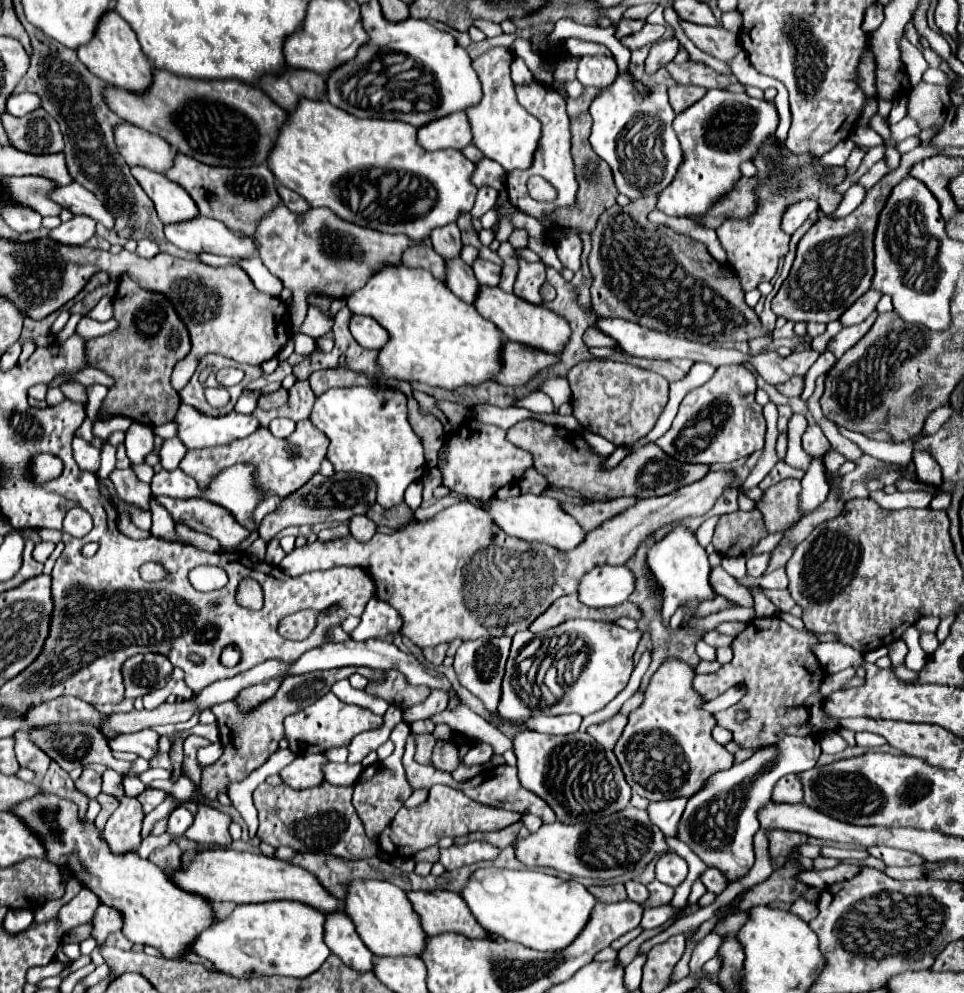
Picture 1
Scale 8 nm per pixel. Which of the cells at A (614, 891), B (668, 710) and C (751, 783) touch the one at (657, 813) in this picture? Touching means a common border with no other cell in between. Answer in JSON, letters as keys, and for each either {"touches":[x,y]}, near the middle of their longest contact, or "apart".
{"A":"apart","B":{"touches":[669,799]},"C":{"touches":[680,818]}}

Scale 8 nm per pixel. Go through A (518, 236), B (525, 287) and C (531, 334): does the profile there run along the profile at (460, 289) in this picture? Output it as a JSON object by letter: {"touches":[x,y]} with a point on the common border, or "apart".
{"A":"apart","B":"apart","C":{"touches":[476,294]}}

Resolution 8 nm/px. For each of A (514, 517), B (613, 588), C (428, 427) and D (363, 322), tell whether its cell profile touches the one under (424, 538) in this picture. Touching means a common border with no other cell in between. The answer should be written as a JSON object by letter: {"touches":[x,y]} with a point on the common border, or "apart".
{"A":{"touches":[527,540]},"B":{"touches":[592,568]},"C":"apart","D":"apart"}

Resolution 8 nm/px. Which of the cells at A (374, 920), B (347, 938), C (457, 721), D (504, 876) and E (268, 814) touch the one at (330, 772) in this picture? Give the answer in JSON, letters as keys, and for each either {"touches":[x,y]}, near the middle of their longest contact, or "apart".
{"A":"apart","B":"apart","C":"apart","D":"apart","E":{"touches":[337,784]}}

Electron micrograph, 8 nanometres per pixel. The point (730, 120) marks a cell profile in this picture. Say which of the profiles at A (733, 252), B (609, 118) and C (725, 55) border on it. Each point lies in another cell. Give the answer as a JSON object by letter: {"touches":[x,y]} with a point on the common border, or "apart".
{"A":{"touches":[761,145]},"B":{"touches":[681,151]},"C":"apart"}

